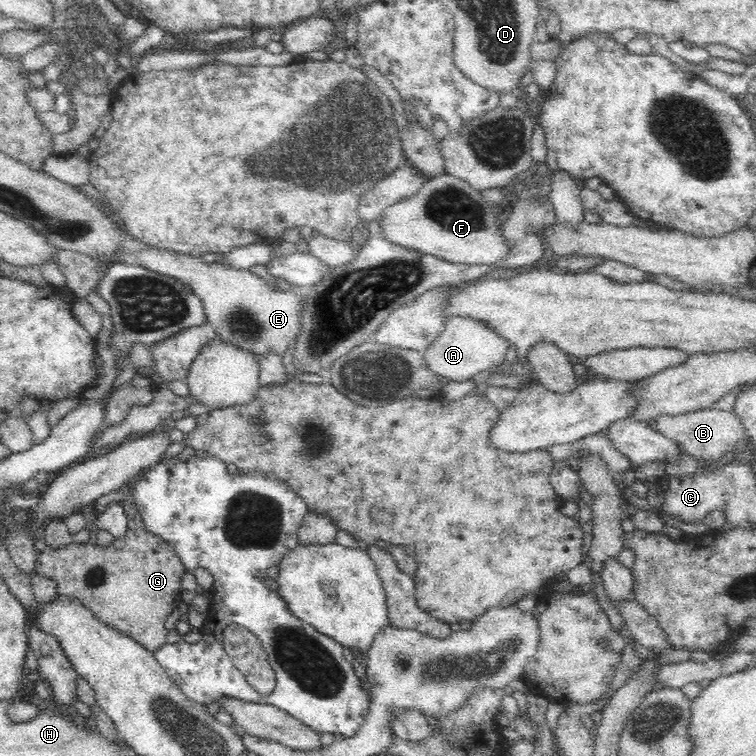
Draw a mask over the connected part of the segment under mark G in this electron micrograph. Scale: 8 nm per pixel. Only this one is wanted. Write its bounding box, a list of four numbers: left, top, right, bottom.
[35,502,186,653]

